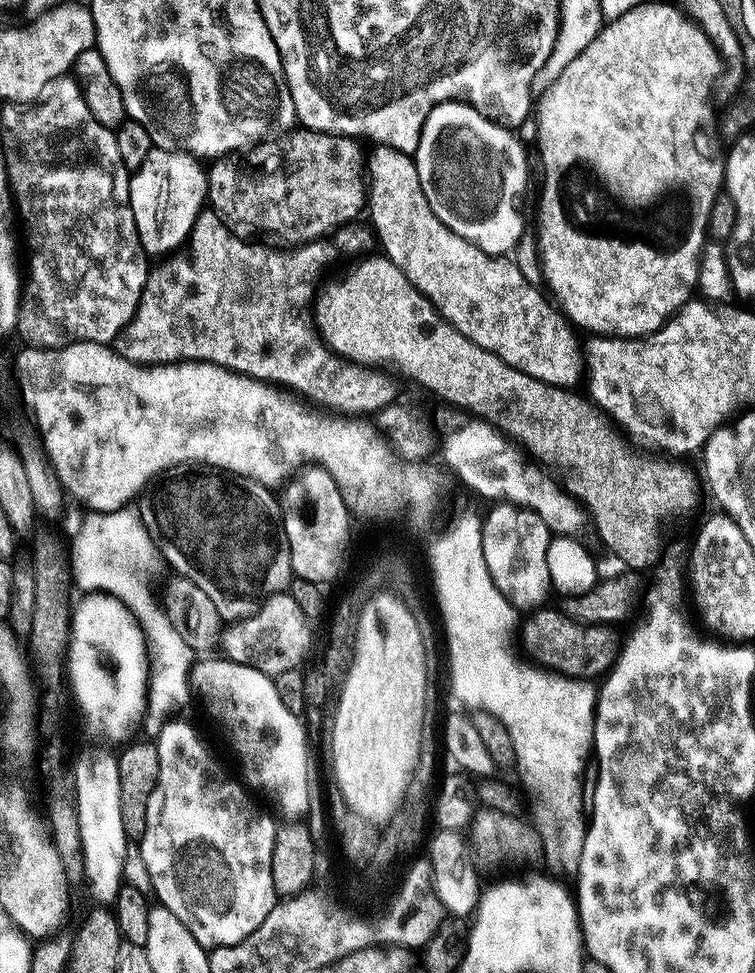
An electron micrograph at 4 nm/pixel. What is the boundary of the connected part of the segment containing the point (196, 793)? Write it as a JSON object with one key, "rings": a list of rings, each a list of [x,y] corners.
{"rings":[[[172,718],[159,728],[160,737],[154,740],[158,750],[158,782],[146,810],[146,834],[138,842],[140,860],[156,891],[156,900],[194,934],[204,949],[234,946],[254,934],[278,903],[270,874],[277,821],[260,812],[259,806],[248,797],[249,789],[239,779],[231,780],[216,770],[199,734],[186,721]]]}

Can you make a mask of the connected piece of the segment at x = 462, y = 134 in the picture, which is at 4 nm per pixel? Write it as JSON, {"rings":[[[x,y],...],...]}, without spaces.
{"rings":[[[449,102],[438,105],[424,123],[424,129],[420,135],[420,141],[414,153],[415,164],[418,170],[418,178],[421,179],[422,194],[426,194],[426,202],[430,202],[430,209],[454,234],[466,238],[474,246],[478,246],[486,254],[491,256],[503,256],[511,253],[511,248],[520,240],[520,235],[524,232],[524,220],[520,217],[520,212],[516,206],[515,196],[520,195],[524,187],[528,184],[528,156],[524,153],[522,145],[516,141],[517,133],[504,127],[503,124],[496,124],[492,120],[487,120],[478,110],[474,110],[469,104],[463,102]]]}

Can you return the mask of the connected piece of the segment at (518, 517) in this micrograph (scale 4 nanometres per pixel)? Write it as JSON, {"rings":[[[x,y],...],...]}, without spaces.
{"rings":[[[497,503],[496,508],[482,520],[482,554],[486,558],[486,570],[494,586],[511,604],[517,613],[535,613],[545,607],[548,592],[553,591],[548,573],[548,546],[550,533],[546,522],[536,512],[515,504]]]}

